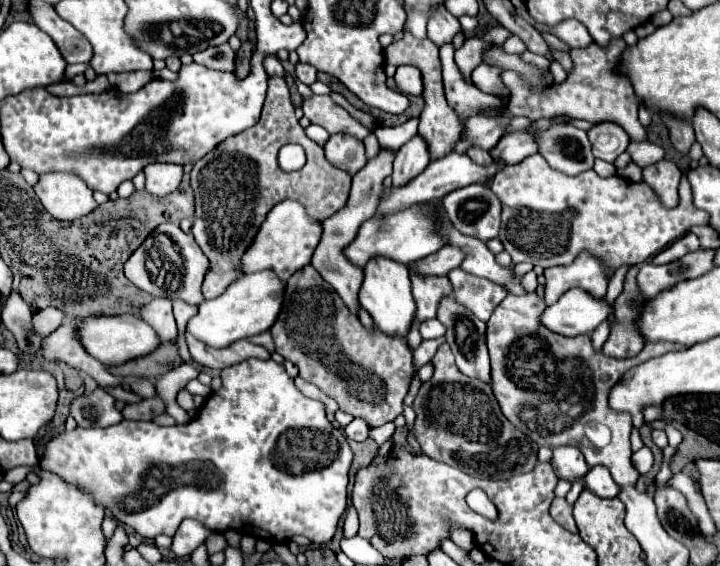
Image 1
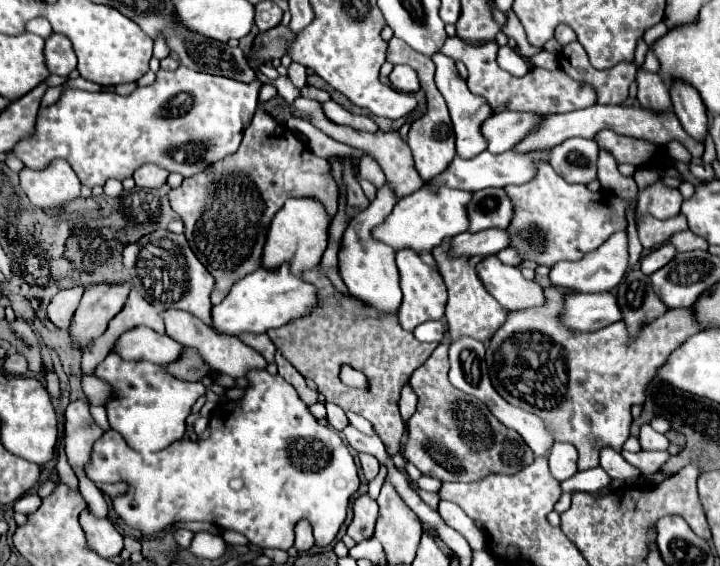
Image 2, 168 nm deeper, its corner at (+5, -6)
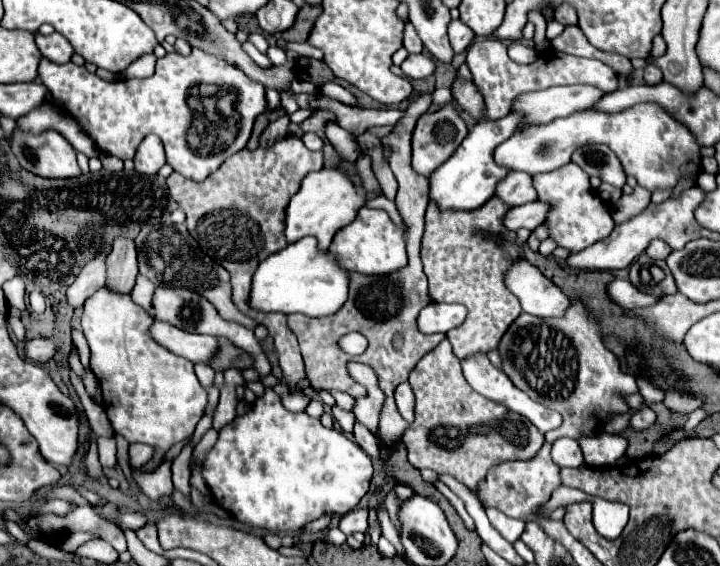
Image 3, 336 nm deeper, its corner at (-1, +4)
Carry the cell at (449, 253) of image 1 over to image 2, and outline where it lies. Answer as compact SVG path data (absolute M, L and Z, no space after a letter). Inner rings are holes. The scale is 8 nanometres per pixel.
M485 229L479 233L461 233L451 239L451 257L473 257L473 255L493 255L509 245L509 235L505 229Z

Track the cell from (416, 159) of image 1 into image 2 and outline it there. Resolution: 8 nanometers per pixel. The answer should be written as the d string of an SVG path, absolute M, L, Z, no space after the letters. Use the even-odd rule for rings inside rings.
M385 183L383 187L379 187L377 197L369 203L369 207L361 213L357 213L357 217L349 223L349 227L343 233L343 247L339 249L339 273L351 293L351 297L355 297L357 301L383 311L383 315L391 315L397 313L401 307L401 287L399 287L399 271L395 265L395 249L391 249L389 245L375 241L371 237L371 229L375 225L379 225L395 207L397 203L397 195L393 191L393 187L389 183Z

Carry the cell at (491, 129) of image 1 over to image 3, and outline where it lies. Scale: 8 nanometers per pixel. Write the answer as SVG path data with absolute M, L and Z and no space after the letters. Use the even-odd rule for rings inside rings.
M571 85L571 87L551 87L537 93L527 93L519 97L513 111L523 113L525 125L529 123L551 123L557 117L567 117L575 111L585 111L593 107L605 93L593 85Z

